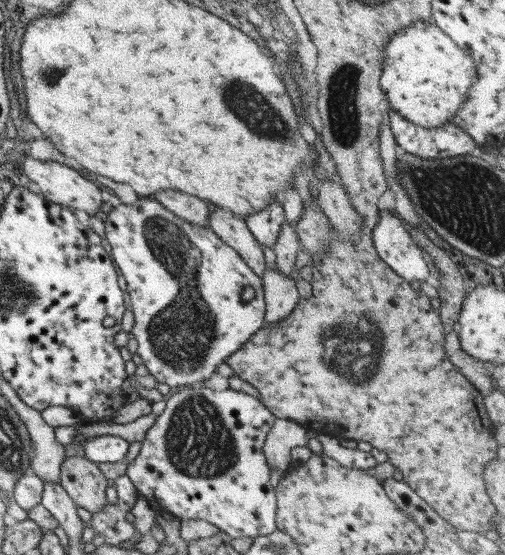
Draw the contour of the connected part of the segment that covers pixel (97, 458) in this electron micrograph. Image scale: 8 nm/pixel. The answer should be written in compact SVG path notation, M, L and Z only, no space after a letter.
M94 436L83 442L84 458L92 463L106 463L124 461L129 444L118 436Z

